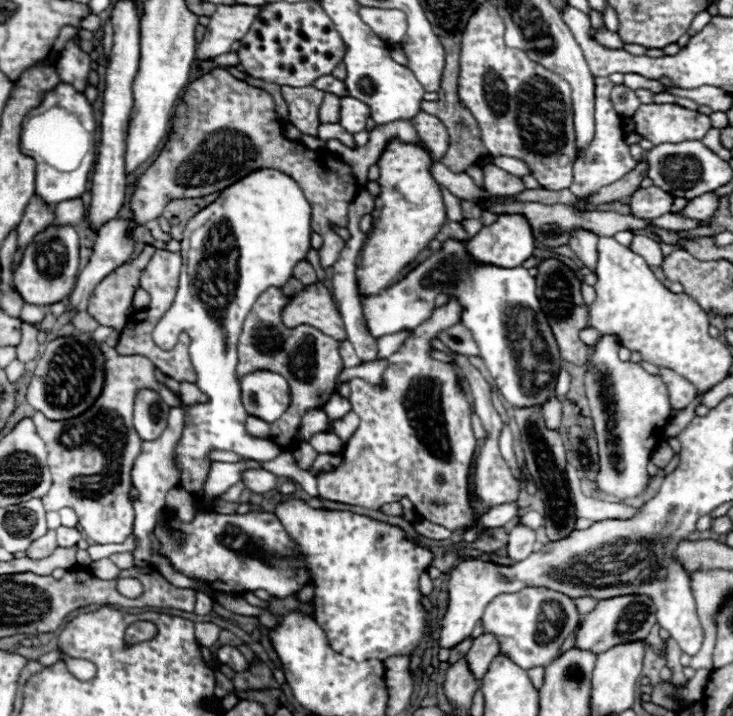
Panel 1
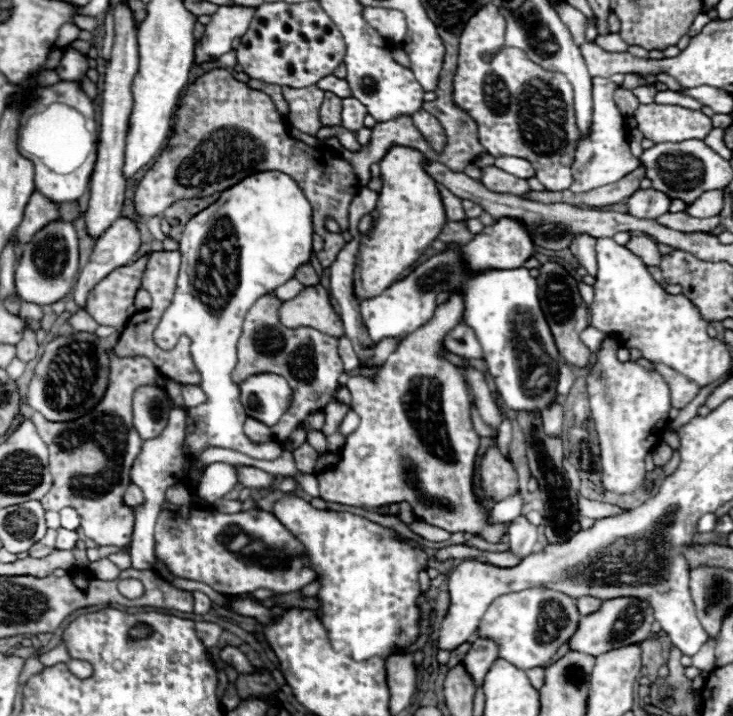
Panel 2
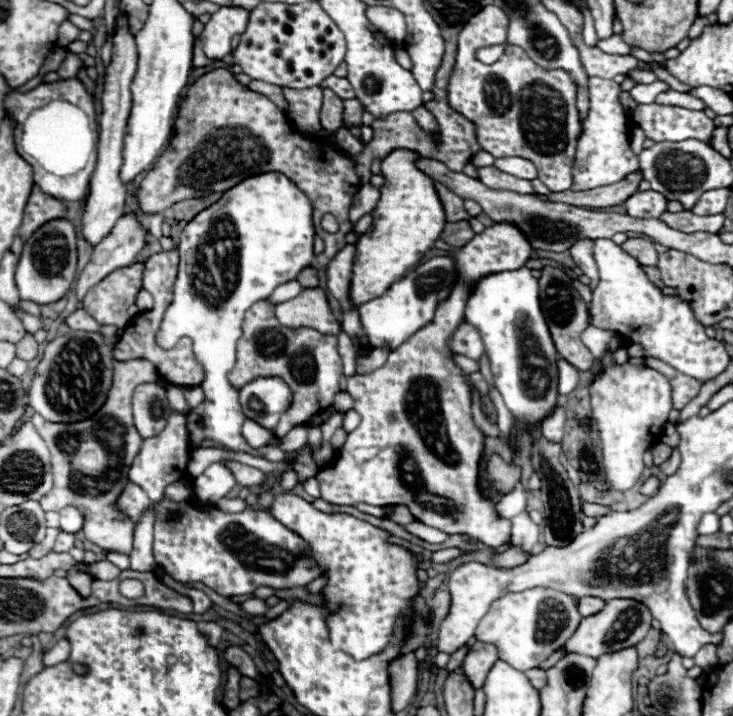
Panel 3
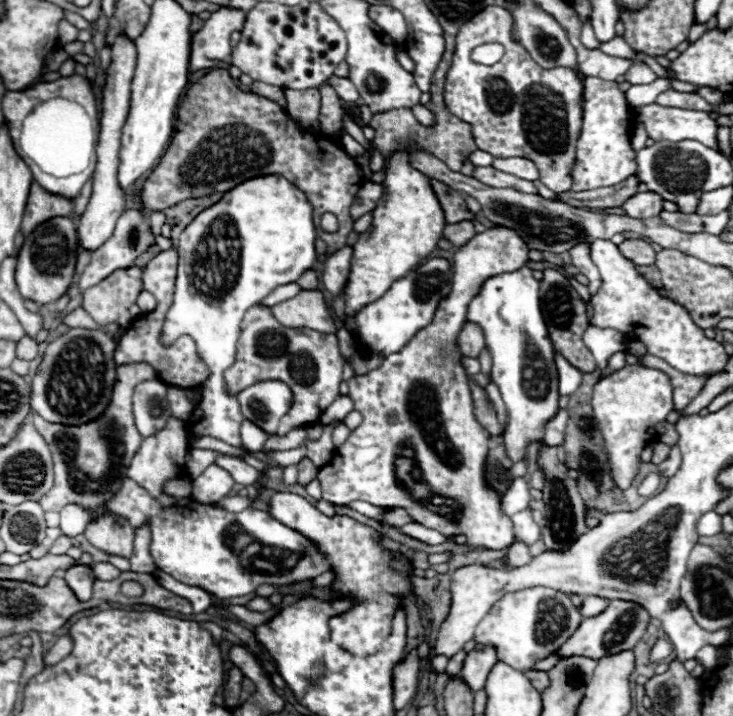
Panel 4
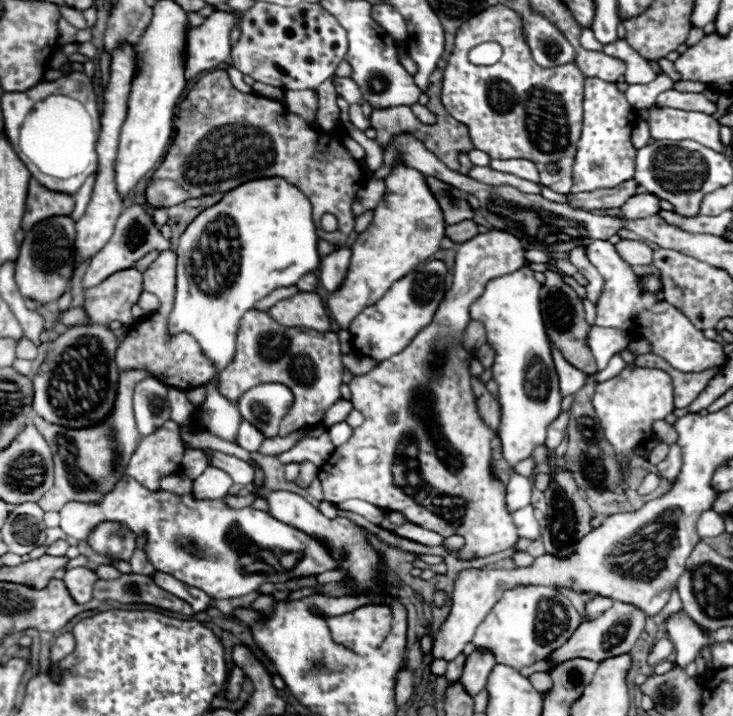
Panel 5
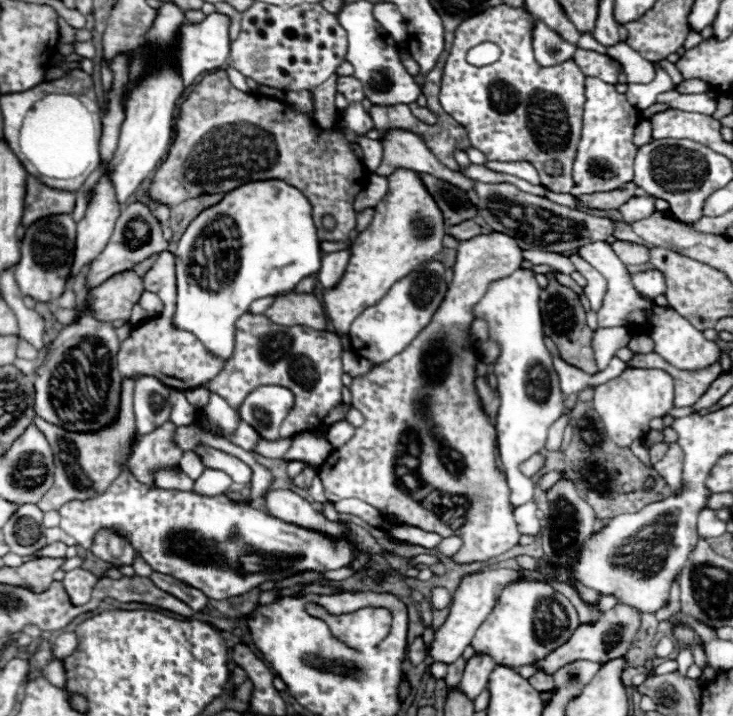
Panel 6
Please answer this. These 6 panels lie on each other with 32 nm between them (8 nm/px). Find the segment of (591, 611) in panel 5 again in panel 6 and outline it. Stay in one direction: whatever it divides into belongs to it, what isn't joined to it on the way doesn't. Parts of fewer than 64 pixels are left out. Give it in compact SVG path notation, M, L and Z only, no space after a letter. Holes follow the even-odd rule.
M613 595L602 596L598 603L594 606L590 606L592 612L605 612L612 609L620 601Z

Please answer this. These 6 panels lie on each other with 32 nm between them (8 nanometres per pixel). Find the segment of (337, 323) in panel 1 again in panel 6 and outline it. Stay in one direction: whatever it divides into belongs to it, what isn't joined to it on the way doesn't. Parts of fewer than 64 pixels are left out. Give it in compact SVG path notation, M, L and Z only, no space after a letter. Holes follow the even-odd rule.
M312 294L276 296L264 316L280 326L300 324L314 330L326 330L326 314L318 298Z

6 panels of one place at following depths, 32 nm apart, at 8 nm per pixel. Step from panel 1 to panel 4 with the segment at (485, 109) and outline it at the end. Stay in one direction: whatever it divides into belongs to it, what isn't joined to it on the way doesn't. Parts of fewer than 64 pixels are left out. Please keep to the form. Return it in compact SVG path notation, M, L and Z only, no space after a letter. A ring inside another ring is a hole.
M490 6L484 8L480 14L470 18L466 24L456 34L456 50L452 56L452 64L446 72L446 84L444 84L444 104L446 108L460 120L466 120L472 126L472 136L476 140L478 150L488 152L492 158L528 158L536 166L546 166L538 168L540 172L540 182L548 186L552 192L562 194L568 192L572 186L572 164L576 156L576 142L580 138L582 130L582 108L580 108L580 98L584 84L580 76L572 68L542 68L538 66L526 48L512 38L512 28L514 28L514 16L500 6ZM486 42L498 42L504 46L504 56L498 64L494 66L482 66L470 60L470 52ZM540 88L544 94L534 96L532 102L518 102L522 100L528 90Z

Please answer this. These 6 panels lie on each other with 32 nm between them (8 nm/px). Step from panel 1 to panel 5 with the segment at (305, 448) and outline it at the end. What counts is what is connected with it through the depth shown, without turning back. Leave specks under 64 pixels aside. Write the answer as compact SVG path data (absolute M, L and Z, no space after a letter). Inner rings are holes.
M305 461L305 469L300 471L298 478L296 478L296 482L298 482L298 486L302 488L306 488L306 486L310 486L311 482L317 478L318 470L316 466L314 466L311 462Z

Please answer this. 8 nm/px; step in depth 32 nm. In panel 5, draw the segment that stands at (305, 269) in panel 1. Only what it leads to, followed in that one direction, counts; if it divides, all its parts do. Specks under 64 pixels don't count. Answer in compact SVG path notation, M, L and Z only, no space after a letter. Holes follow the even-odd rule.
M306 274L304 278L298 280L296 288L298 288L298 292L314 292L316 290L316 284L318 284L316 274Z

